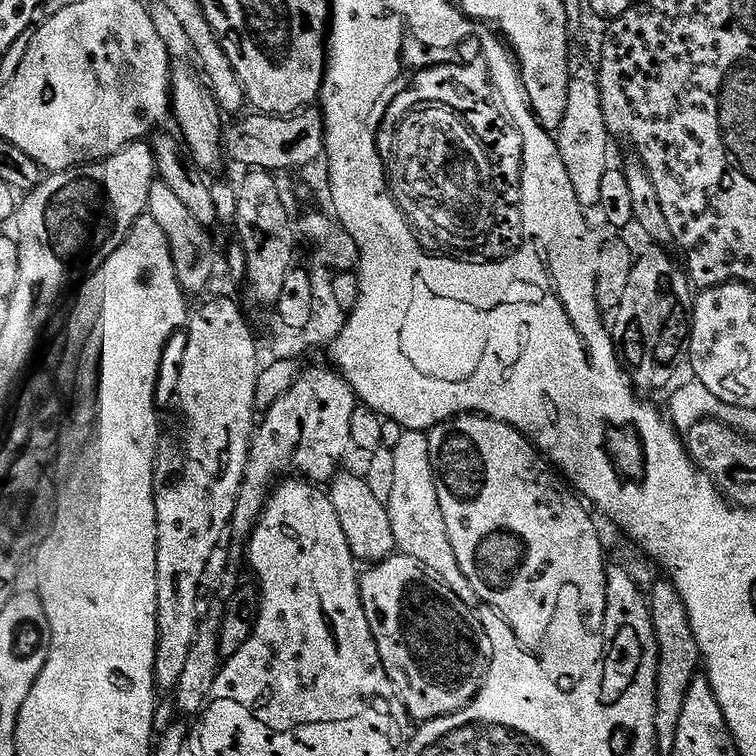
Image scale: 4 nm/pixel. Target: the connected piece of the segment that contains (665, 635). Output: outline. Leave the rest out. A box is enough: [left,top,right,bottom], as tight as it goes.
[646,578,702,754]

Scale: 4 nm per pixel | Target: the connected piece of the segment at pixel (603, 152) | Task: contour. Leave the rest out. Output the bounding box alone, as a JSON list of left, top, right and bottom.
[554,67,610,210]

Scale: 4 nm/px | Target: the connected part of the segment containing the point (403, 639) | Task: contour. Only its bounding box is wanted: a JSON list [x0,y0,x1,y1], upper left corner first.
[360,554,489,722]

